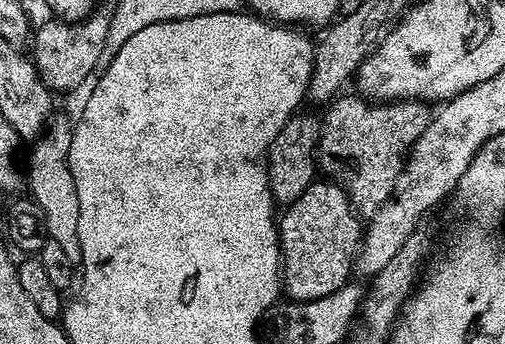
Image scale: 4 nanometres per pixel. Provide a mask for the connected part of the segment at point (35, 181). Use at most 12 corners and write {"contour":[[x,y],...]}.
{"contour":[[50,116],[23,172],[49,240],[80,262],[73,125]]}

